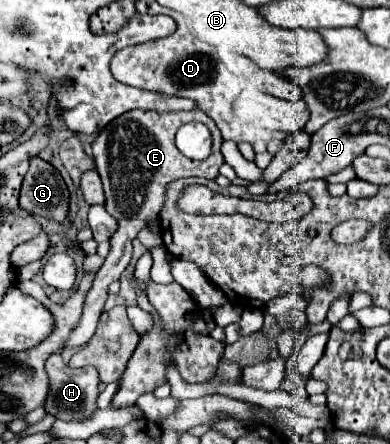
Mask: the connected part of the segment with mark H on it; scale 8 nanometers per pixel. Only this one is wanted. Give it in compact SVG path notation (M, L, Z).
M52 354L46 360L46 374L50 378L50 390L44 402L46 414L52 414L58 420L64 422L82 422L86 418L92 418L92 414L98 410L98 394L100 394L100 378L94 368L80 368L74 370L64 364L60 354Z

